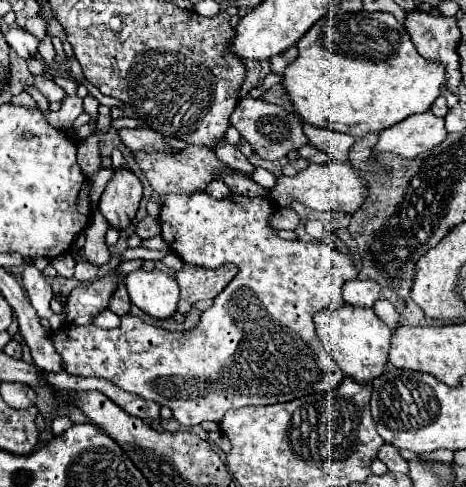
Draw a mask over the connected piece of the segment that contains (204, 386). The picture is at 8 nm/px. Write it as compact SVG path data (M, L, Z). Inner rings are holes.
M207 193L167 195L159 215L161 235L167 245L185 263L207 269L223 263L235 263L239 273L219 293L219 297L213 299L213 305L203 311L199 325L191 331L171 333L149 325L135 315L121 317L121 325L117 329L97 329L95 325L79 329L79 325L67 325L63 331L61 327L53 333L53 341L57 353L63 357L65 371L79 377L103 377L123 391L167 405L175 419L185 427L199 425L203 421L221 421L229 409L283 403L335 389L345 375L323 349L313 327L313 313L319 309L341 307L341 285L347 279L357 277L357 271L345 253L325 243L283 241L269 227L271 207L275 205L269 199L251 199L243 195L229 195L225 199L213 199Z

